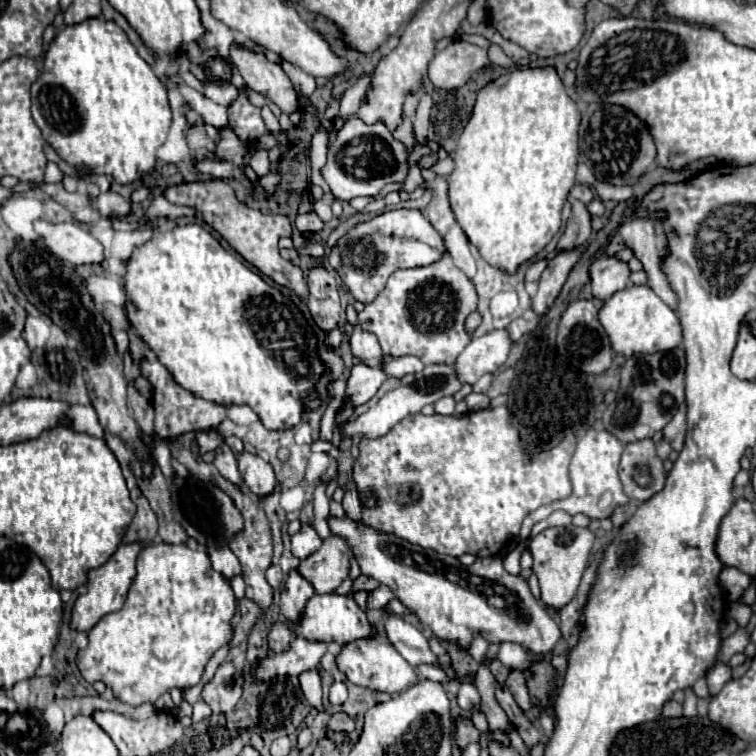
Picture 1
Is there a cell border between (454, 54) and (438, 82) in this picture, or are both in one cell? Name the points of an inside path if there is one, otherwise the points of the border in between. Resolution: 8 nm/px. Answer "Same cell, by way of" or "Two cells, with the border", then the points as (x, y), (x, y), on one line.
Same cell, by way of (439, 65)

